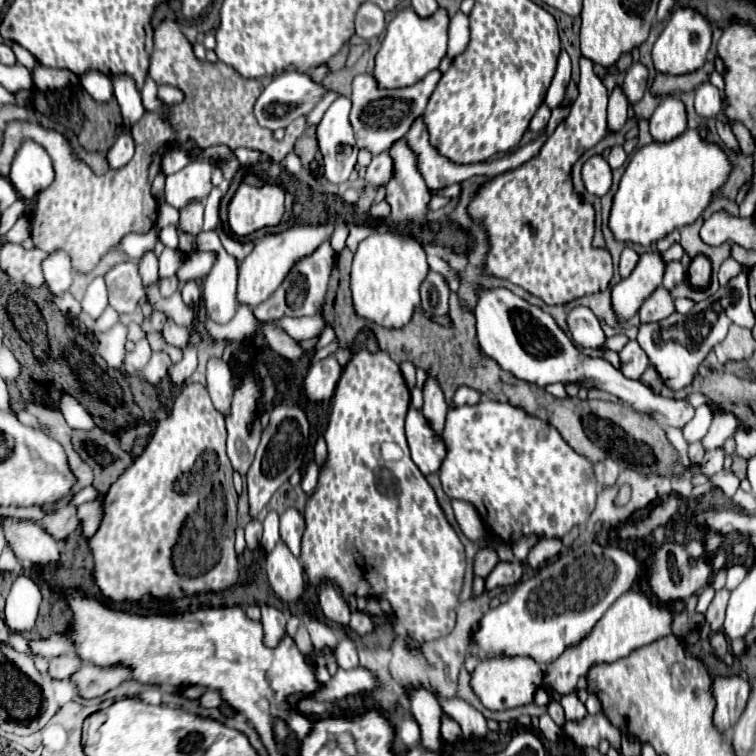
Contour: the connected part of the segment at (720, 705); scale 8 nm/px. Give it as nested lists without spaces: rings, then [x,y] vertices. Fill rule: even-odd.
[[[740,675],[714,679],[714,697],[716,697],[714,723],[722,733],[726,733],[738,721],[738,715],[742,715],[746,707],[744,689],[752,689],[752,685],[746,681],[748,679]]]

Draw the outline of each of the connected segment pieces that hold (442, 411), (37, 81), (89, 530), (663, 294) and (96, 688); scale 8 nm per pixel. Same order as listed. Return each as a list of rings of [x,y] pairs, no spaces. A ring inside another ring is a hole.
[[[428,373],[428,379],[426,379],[426,385],[424,385],[424,407],[422,407],[422,413],[428,417],[428,421],[430,421],[430,425],[432,425],[432,429],[436,433],[442,433],[442,429],[444,429],[446,411],[448,411],[448,405],[444,401],[442,387],[436,381],[436,377],[432,377]]]
[[[36,65],[32,69],[32,79],[34,79],[34,87],[38,91],[58,91],[66,85],[76,85],[78,77],[70,71],[62,71],[62,69],[48,69],[44,65]]]
[[[103,499],[86,502],[78,507],[78,517],[82,521],[82,531],[86,537],[92,537],[103,517]]]
[[[658,287],[640,307],[640,321],[642,323],[652,323],[652,321],[662,321],[670,317],[676,311],[674,307],[674,297],[670,295],[668,289]]]
[[[84,663],[80,671],[72,675],[72,681],[78,685],[78,693],[82,697],[100,697],[106,691],[118,687],[122,681],[130,679],[132,669],[124,665],[112,667],[98,667],[92,663]]]

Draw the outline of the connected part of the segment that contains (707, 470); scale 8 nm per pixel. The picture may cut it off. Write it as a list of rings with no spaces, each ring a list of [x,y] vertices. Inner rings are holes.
[[[722,447],[718,449],[712,449],[712,451],[706,451],[706,455],[700,463],[701,471],[706,477],[718,473],[724,469],[724,459],[726,459],[726,453]]]

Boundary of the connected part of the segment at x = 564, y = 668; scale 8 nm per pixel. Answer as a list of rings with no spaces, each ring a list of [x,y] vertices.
[[[630,591],[622,595],[608,611],[606,615],[598,621],[594,631],[576,647],[566,649],[548,669],[546,669],[546,679],[544,679],[544,689],[552,689],[560,695],[566,695],[576,689],[578,677],[586,675],[586,671],[594,663],[612,663],[616,659],[626,657],[630,651],[650,645],[662,637],[672,635],[672,621],[674,621],[674,611],[666,605],[656,605],[642,593]]]

